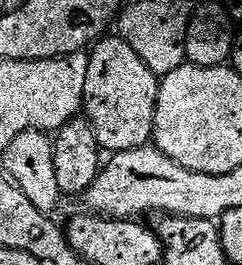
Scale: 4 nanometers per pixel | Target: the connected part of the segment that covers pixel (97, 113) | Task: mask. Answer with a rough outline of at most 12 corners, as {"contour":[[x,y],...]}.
{"contour":[[122,36],[90,50],[82,107],[111,155],[152,140],[160,78]]}

